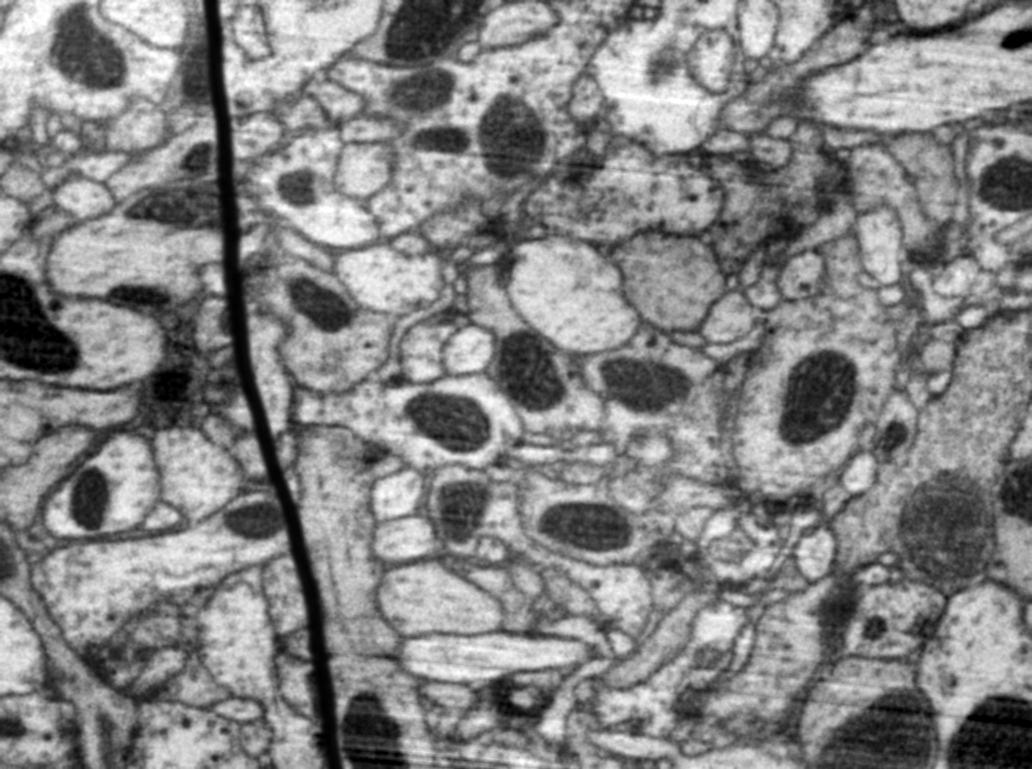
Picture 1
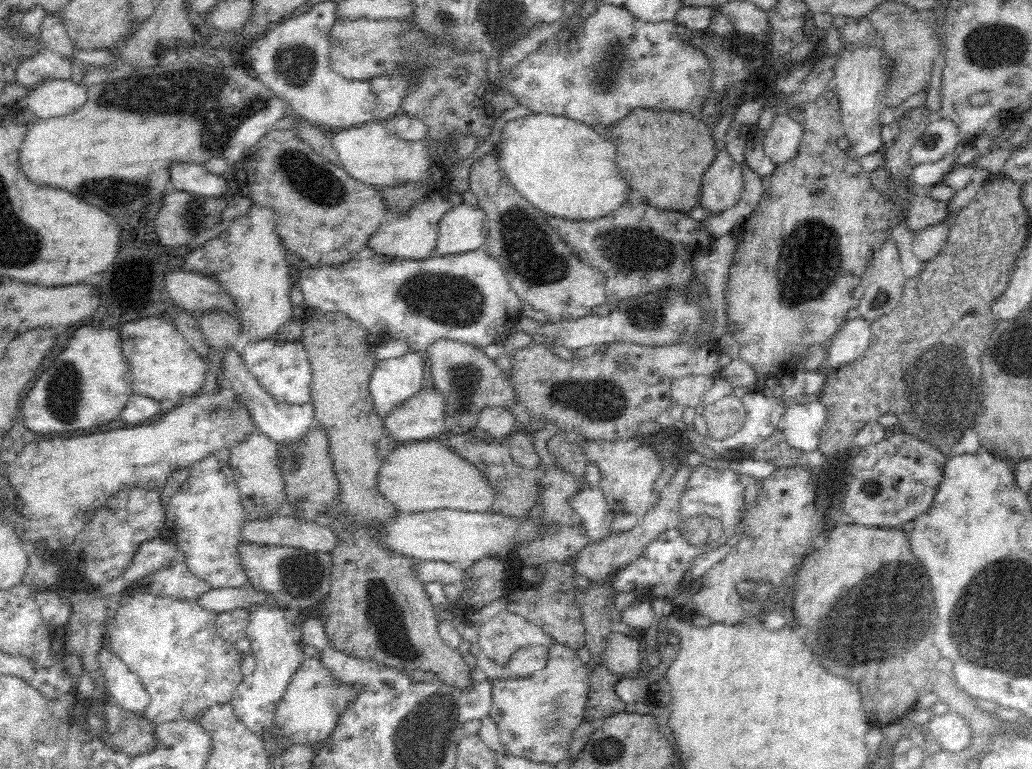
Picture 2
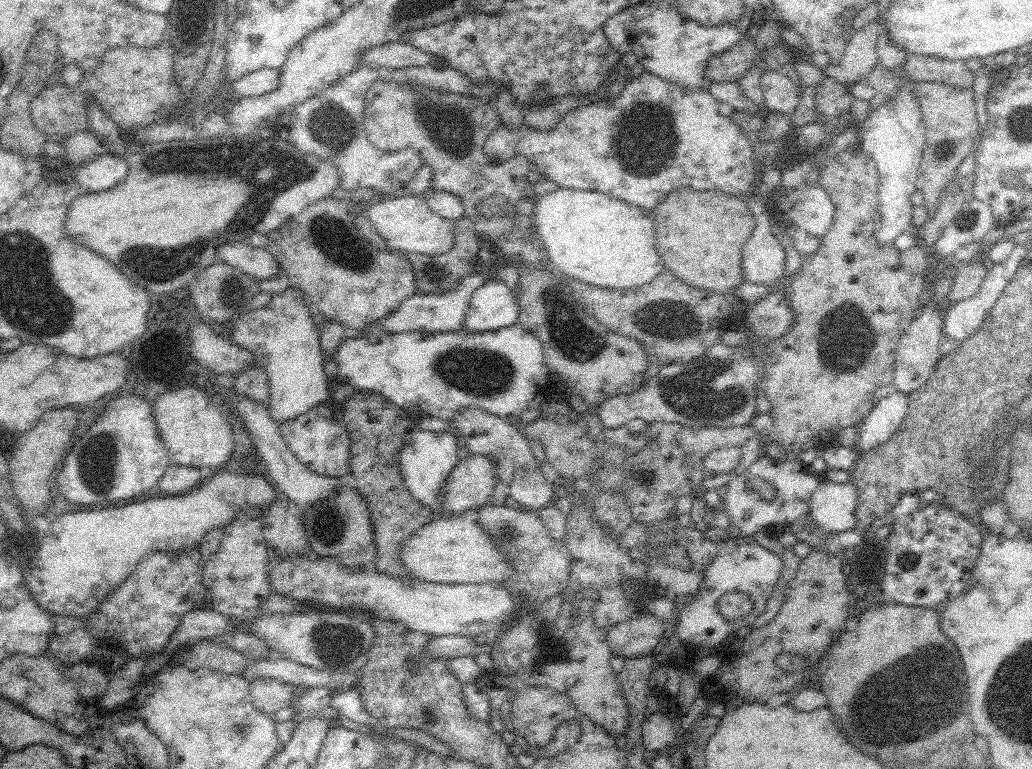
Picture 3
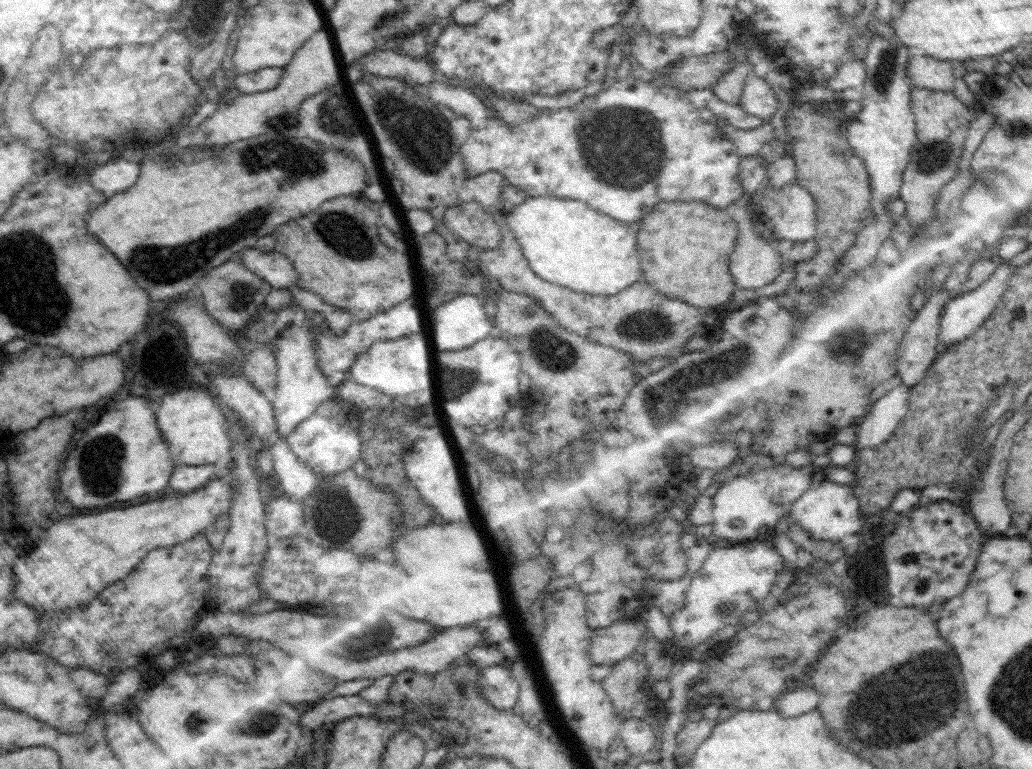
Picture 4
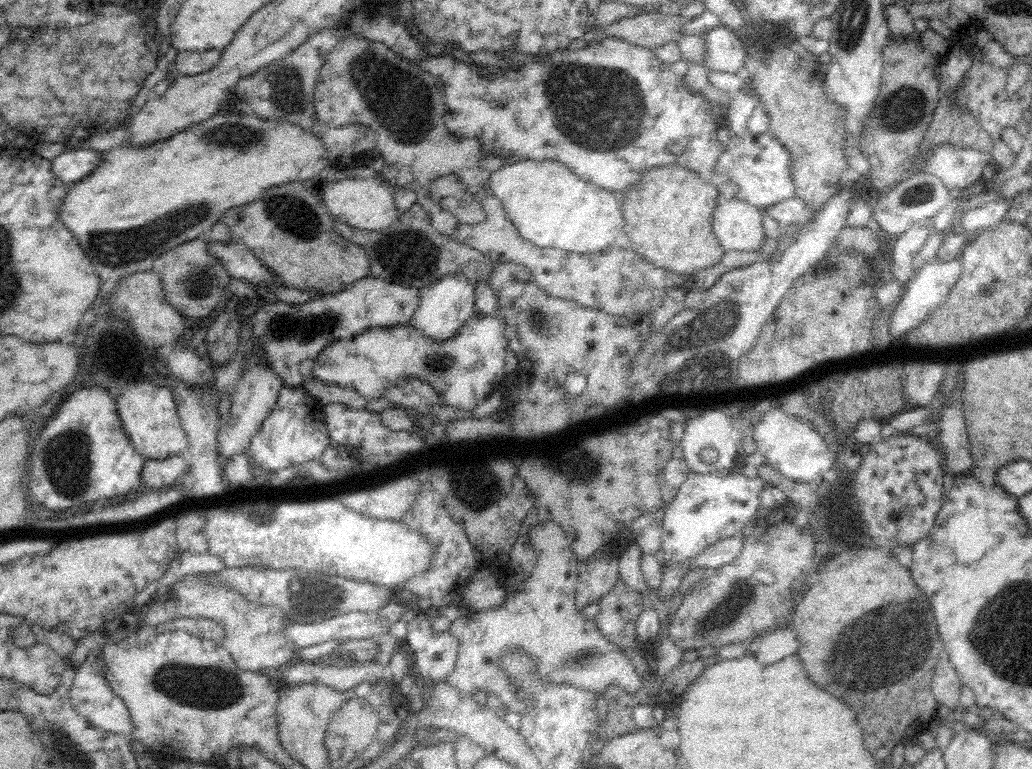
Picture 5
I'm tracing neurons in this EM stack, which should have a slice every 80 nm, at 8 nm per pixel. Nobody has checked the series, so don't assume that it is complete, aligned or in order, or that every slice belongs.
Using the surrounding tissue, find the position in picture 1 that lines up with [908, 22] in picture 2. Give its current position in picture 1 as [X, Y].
[931, 158]

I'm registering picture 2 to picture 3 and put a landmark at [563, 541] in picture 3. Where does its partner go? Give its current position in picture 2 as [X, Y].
[529, 467]

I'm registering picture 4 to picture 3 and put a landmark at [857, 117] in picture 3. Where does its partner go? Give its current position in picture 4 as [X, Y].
[843, 124]

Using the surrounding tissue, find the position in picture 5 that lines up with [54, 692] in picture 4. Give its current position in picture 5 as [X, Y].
[27, 653]

